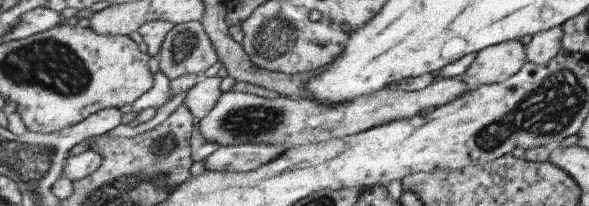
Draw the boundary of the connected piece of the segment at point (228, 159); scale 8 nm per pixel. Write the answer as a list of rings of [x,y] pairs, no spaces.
[[[239,144],[218,147],[203,160],[205,171],[221,173],[254,170],[277,157],[284,149],[256,144]]]

